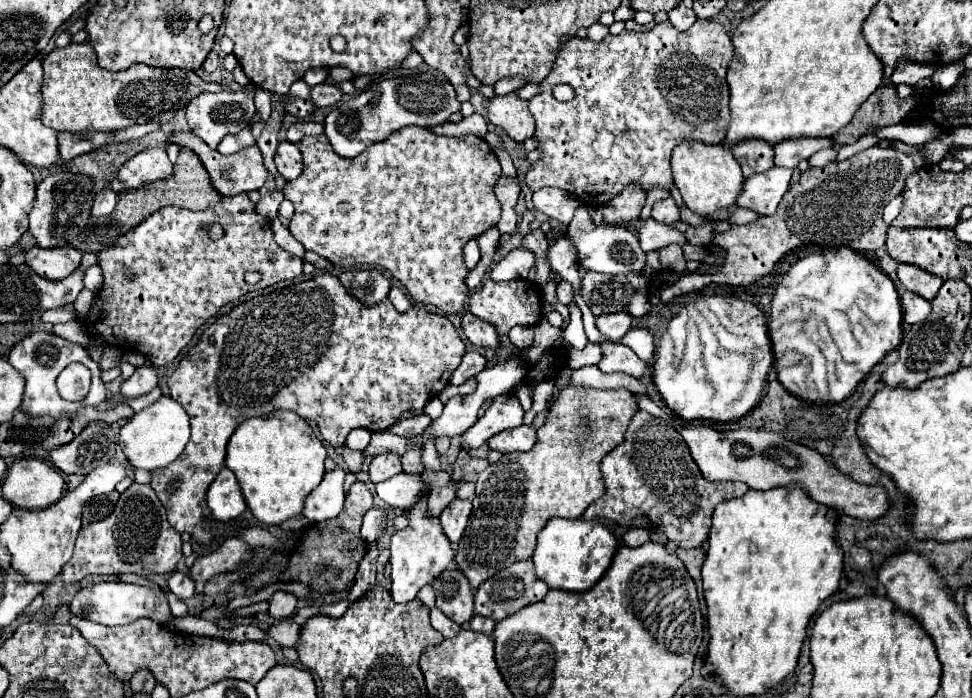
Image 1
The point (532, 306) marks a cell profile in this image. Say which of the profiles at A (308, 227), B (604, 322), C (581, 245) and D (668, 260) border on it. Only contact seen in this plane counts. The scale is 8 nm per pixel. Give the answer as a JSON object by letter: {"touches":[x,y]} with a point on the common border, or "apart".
{"A":{"touches":[467,299]},"B":"apart","C":"apart","D":"apart"}

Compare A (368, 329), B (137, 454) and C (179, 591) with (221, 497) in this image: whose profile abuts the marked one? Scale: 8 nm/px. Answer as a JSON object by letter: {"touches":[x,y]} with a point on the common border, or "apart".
{"A":{"touches":[206,493]},"B":"apart","C":"apart"}

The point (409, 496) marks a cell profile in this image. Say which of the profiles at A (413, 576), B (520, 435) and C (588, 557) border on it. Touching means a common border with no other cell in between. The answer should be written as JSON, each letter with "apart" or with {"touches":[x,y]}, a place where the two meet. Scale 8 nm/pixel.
{"A":{"touches":[418,499]},"B":"apart","C":"apart"}

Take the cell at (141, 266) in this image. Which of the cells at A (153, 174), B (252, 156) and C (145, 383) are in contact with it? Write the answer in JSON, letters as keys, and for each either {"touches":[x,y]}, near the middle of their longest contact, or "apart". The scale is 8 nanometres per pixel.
{"A":"apart","B":{"touches":[235,194]},"C":{"touches":[151,365]}}

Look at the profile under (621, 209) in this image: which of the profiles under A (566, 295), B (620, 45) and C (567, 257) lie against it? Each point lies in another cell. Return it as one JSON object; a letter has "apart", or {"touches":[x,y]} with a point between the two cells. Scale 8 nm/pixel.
{"A":"apart","B":{"touches":[624,189]},"C":"apart"}

